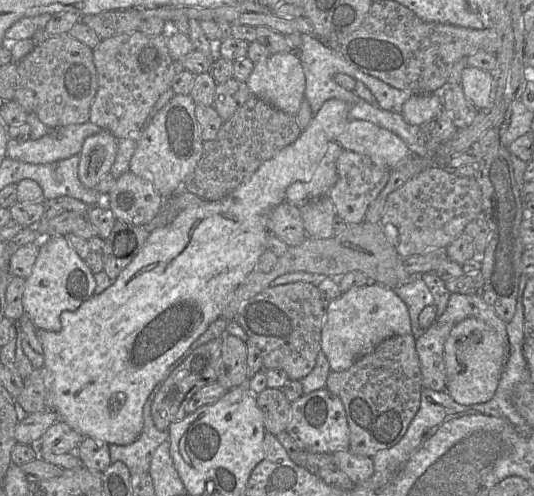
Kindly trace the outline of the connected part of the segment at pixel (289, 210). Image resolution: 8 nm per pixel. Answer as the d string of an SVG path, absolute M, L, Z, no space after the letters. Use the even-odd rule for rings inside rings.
M286 200L270 211L267 228L289 247L299 245L307 237L299 207Z

